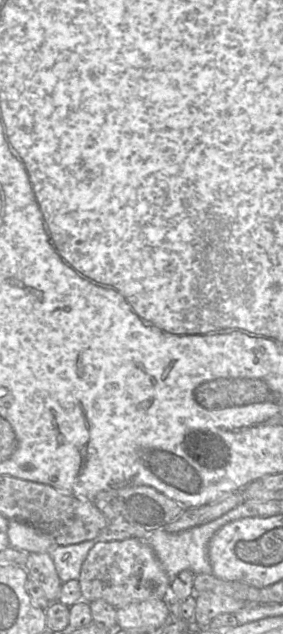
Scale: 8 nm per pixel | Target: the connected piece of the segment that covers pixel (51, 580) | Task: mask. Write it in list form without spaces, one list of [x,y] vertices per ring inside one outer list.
[[[29,553],[24,568],[28,578],[39,583],[49,603],[57,601],[62,582],[49,553]]]

